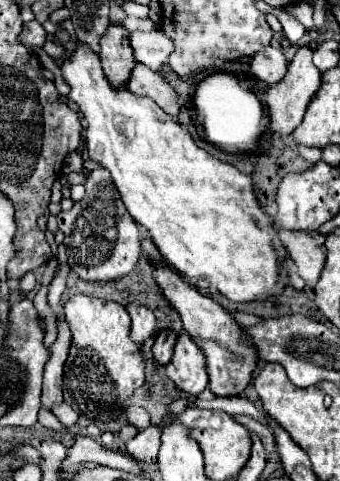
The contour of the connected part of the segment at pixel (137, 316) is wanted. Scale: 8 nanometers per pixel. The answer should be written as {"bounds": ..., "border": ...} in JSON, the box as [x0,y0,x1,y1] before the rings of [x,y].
{"bounds":[126,300,156,344],"border":[[[130,300],[126,304],[126,310],[132,318],[132,332],[130,332],[132,336],[130,338],[134,338],[134,342],[138,342],[138,344],[146,344],[148,340],[152,340],[154,328],[156,328],[154,314],[146,306],[138,304],[136,300]]]}

